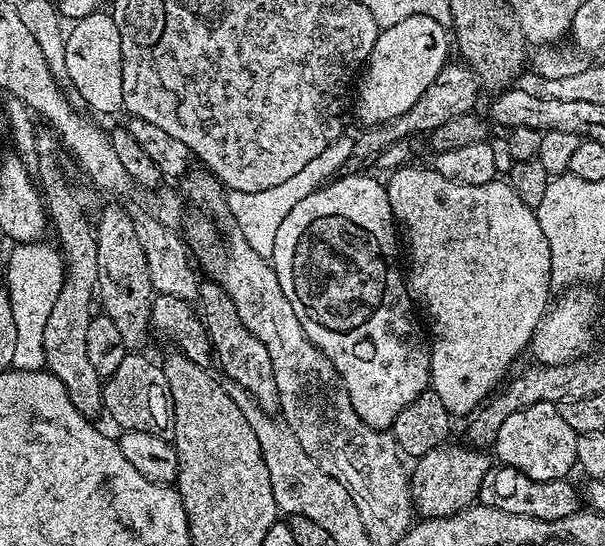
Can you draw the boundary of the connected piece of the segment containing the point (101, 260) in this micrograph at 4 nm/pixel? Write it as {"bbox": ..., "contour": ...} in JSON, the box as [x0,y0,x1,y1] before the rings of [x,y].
{"bbox":[96,206,156,352],"contour":[[[107,206],[99,214],[96,227],[97,237],[97,302],[103,305],[102,313],[121,332],[121,340],[125,340],[128,352],[139,352],[147,342],[147,333],[152,333],[151,301],[156,292],[153,280],[149,280],[149,264],[145,260],[145,248],[141,248],[141,240],[137,236],[137,224],[132,211],[123,206]]]}

